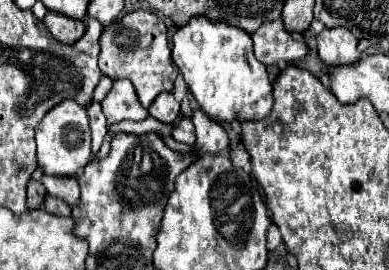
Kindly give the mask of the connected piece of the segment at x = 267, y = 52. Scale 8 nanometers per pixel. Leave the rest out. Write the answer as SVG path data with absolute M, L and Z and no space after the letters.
M282 20L262 24L254 34L254 54L266 66L300 62L308 56L308 44L284 30Z

